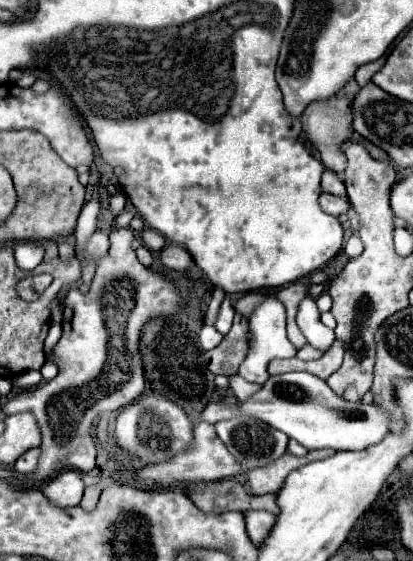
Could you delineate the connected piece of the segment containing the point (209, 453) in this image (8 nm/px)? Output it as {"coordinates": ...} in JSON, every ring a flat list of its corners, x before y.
{"coordinates":[[207,422,197,424,195,428,195,436,191,440,191,446,183,452,179,452,173,460,169,462,159,462,159,464,151,464,145,466,143,470,137,470,137,478,147,486,147,488,159,488,159,486,171,486,177,482,185,482,185,480,223,480,223,478,231,478,243,472,243,466,237,464,235,458,229,454,229,450,225,448,225,444,219,440,219,436,215,434,213,426]]}

